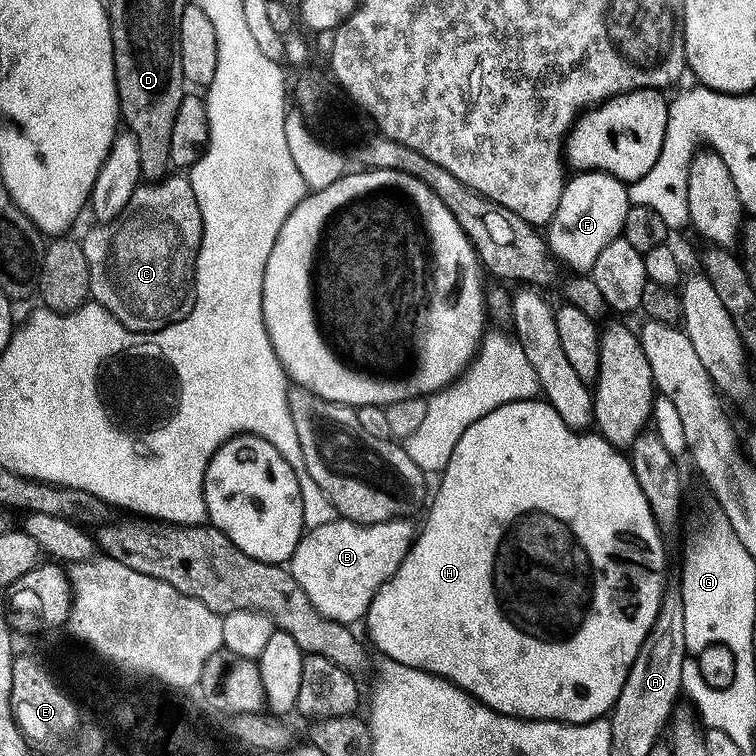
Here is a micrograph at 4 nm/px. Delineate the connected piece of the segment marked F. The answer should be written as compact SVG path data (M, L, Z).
M599 170L579 172L573 177L565 183L558 210L546 226L546 243L548 251L565 269L573 268L573 273L588 274L602 250L606 250L606 246L624 231L630 207L628 184Z

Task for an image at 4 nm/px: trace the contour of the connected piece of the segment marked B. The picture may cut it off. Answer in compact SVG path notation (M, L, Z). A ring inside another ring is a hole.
M337 518L326 522L326 526L307 529L292 555L291 574L298 586L302 586L306 598L323 616L339 624L355 625L355 620L363 621L367 617L370 602L380 587L396 573L398 566L402 566L414 539L412 522L408 518L397 518L377 524L356 524L352 520Z

